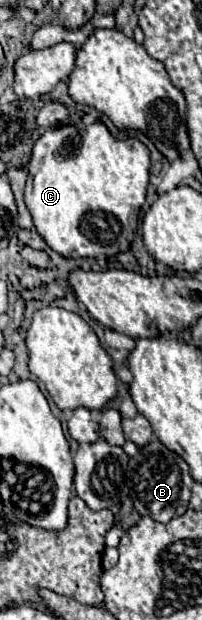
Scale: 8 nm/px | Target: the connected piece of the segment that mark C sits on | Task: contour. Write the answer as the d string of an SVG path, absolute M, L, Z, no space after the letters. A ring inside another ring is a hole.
M97 121L83 129L73 125L61 125L47 129L33 145L29 163L29 179L25 187L25 205L33 217L37 233L45 243L67 257L77 253L79 257L113 257L127 251L139 219L139 209L145 203L145 191L149 185L149 149L135 137L113 137L109 129Z

